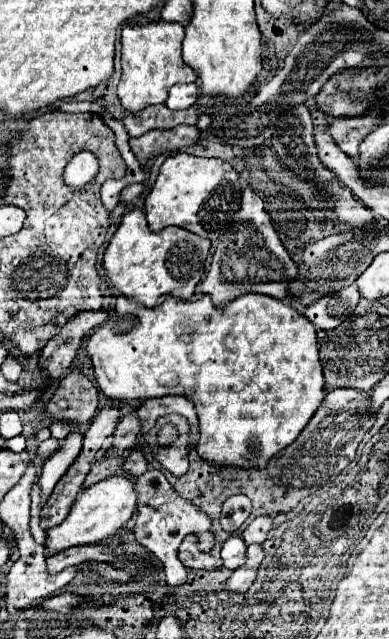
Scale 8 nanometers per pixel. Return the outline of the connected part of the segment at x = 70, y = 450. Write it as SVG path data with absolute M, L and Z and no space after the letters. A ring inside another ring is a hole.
M75 430L65 438L65 444L51 458L45 460L43 472L37 478L37 484L41 486L41 504L49 498L49 494L53 492L53 486L67 472L67 468L75 462L75 458L81 452L81 444L83 444L83 434Z

